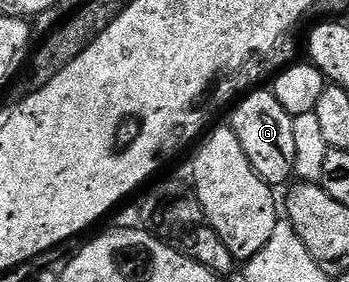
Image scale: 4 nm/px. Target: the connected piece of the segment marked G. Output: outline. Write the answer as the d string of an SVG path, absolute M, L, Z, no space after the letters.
M250 90L240 100L242 103L238 102L232 108L232 110L234 109L233 116L227 119L227 125L233 130L235 137L239 137L239 145L243 145L243 153L247 153L247 161L251 161L251 169L255 169L255 173L259 173L259 177L263 177L263 181L270 187L280 189L283 186L282 188L284 188L294 178L295 129L293 128L293 116L287 113L287 109L283 109L283 105L279 105L272 90L257 90Z

